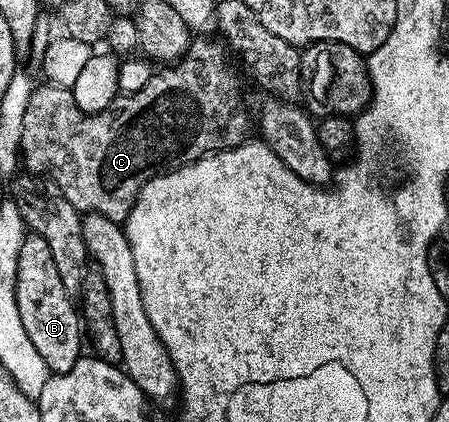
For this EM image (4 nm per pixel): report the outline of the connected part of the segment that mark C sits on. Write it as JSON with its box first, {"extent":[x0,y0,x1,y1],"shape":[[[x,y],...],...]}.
{"extent":[20,38,249,224],"shape":[[[196,38],[194,42],[192,42],[191,46],[188,47],[186,55],[183,56],[182,59],[178,60],[174,65],[167,65],[164,66],[162,69],[156,70],[154,74],[151,76],[151,80],[146,83],[144,87],[141,89],[137,89],[136,91],[132,91],[130,93],[120,93],[116,95],[113,102],[110,103],[110,105],[105,108],[103,111],[97,112],[95,115],[85,115],[82,111],[80,111],[79,106],[75,104],[73,101],[73,93],[71,92],[70,87],[59,87],[56,85],[56,83],[52,83],[50,81],[44,82],[44,87],[41,87],[41,85],[36,86],[34,88],[34,94],[29,97],[29,105],[26,106],[24,120],[22,122],[22,130],[21,130],[21,139],[20,139],[20,152],[21,152],[21,159],[22,162],[27,167],[26,170],[31,173],[38,173],[40,176],[46,177],[51,180],[52,183],[57,184],[59,187],[59,194],[64,195],[64,197],[71,202],[74,207],[76,207],[79,212],[81,213],[90,213],[93,215],[100,215],[101,217],[107,217],[109,221],[113,221],[117,224],[122,224],[124,220],[127,218],[127,214],[131,212],[133,209],[133,205],[135,204],[135,198],[139,195],[139,190],[146,185],[147,182],[151,180],[151,178],[156,175],[157,171],[156,169],[174,169],[176,167],[182,167],[185,163],[195,163],[199,159],[202,159],[205,155],[210,155],[217,151],[228,151],[230,147],[240,147],[241,144],[248,142],[249,135],[247,135],[247,115],[245,112],[243,112],[243,103],[241,100],[239,100],[239,83],[237,80],[234,79],[233,76],[231,76],[231,71],[229,68],[227,68],[227,63],[225,60],[223,60],[223,51],[221,48],[218,47],[215,43],[210,43],[207,39],[199,39]]]}

